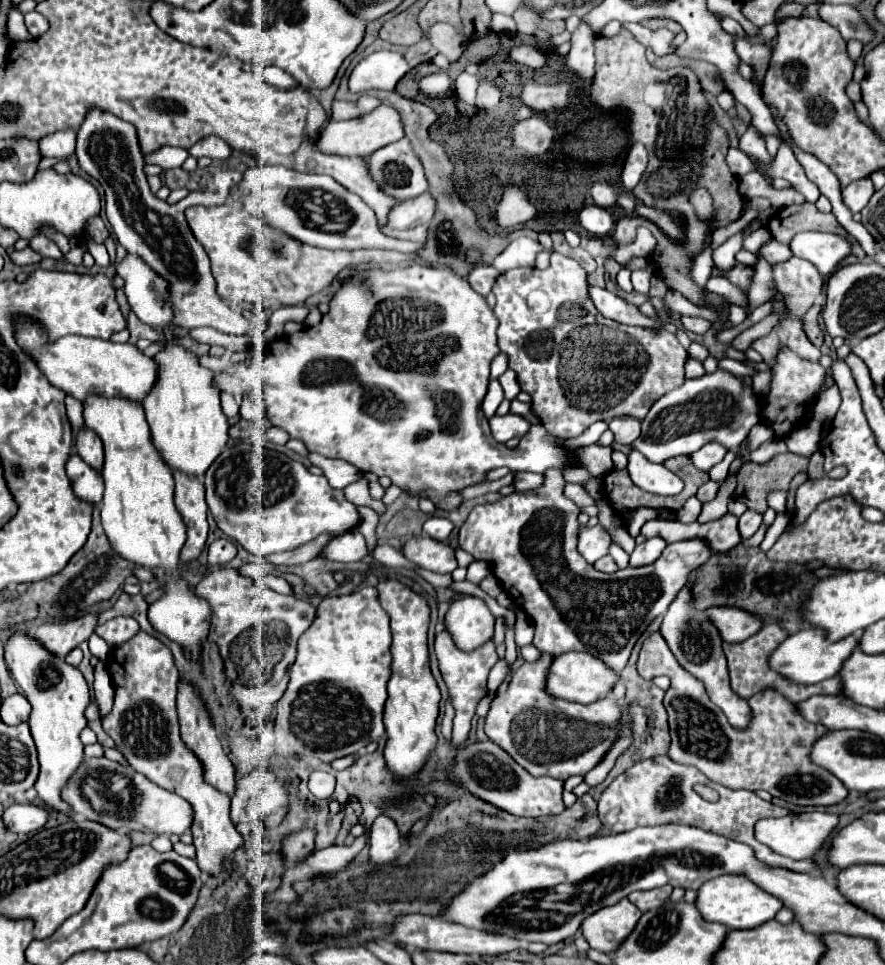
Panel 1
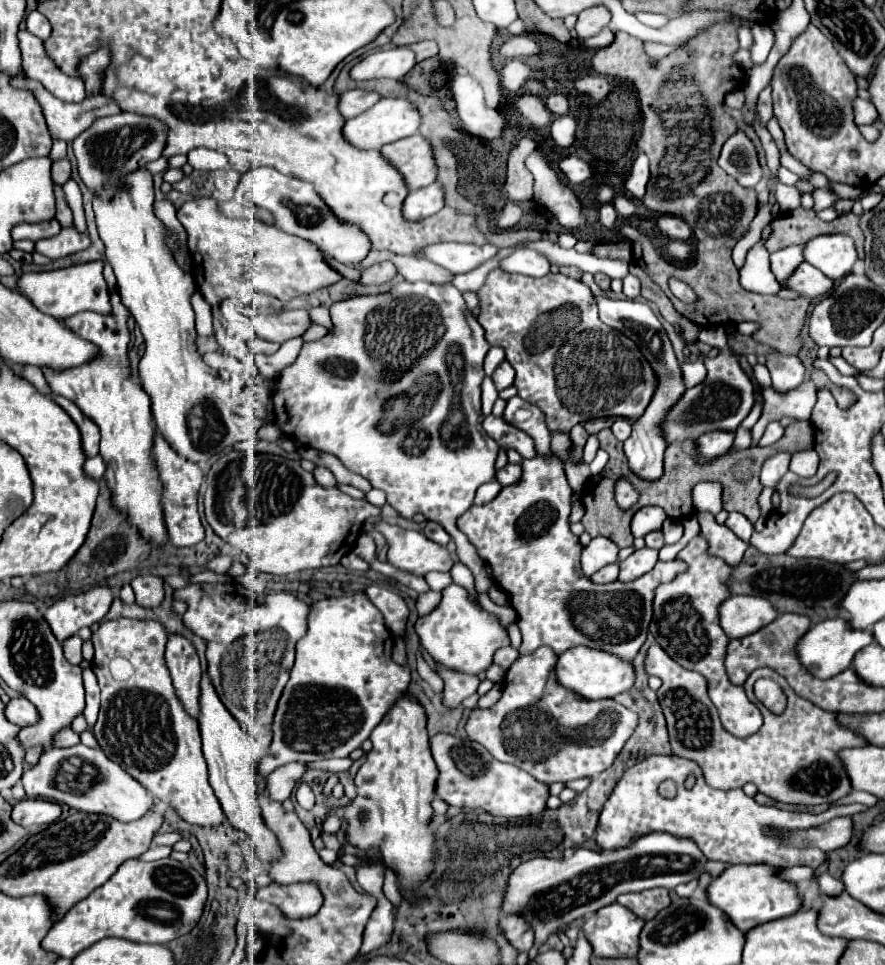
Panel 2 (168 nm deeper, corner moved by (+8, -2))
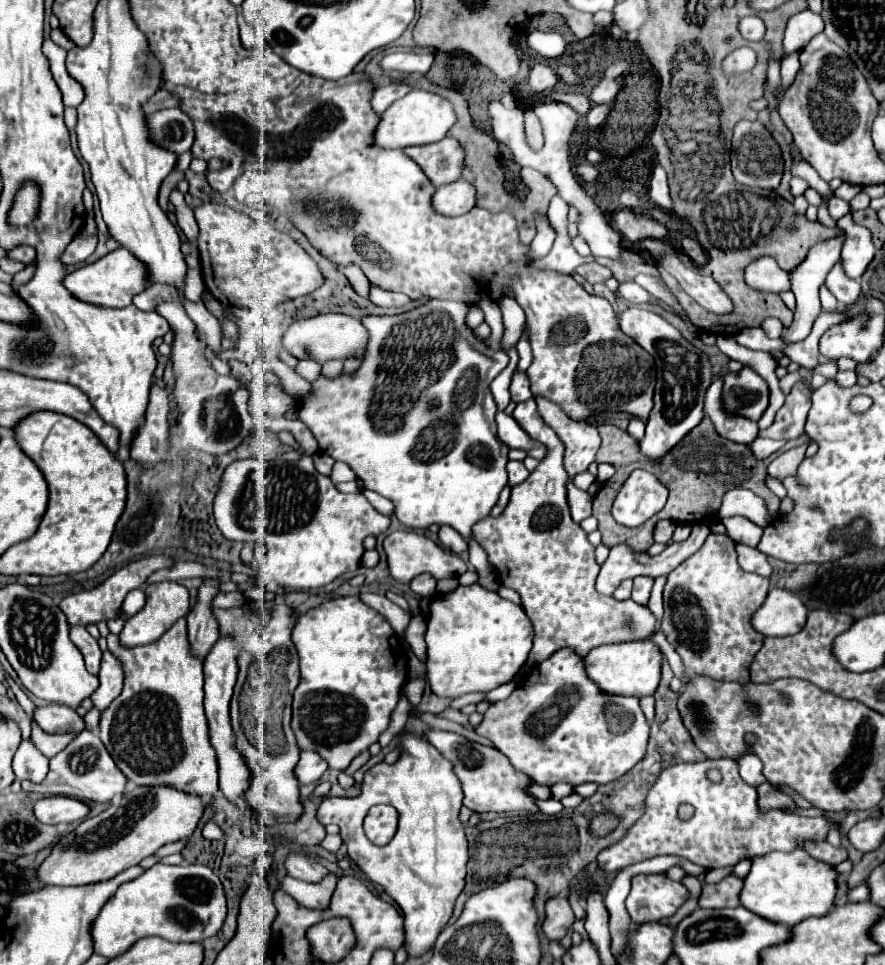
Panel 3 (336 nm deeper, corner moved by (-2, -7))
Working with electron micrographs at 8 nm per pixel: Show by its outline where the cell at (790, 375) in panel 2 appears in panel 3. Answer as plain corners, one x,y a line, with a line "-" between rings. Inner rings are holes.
803,383
793,385
791,393
785,399
785,405
777,411
773,425
759,431
759,435
769,439
783,439
783,441
799,439
801,435
805,435
803,427
809,407
811,407
811,391

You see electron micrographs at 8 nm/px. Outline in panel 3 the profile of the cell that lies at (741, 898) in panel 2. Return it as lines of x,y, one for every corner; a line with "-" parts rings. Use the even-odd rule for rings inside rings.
803,849
791,853
773,851
753,859
753,867
741,891
741,903
757,915
767,915
767,919
797,925
809,917
823,917
831,911
837,895
837,877
839,873
831,865
813,859

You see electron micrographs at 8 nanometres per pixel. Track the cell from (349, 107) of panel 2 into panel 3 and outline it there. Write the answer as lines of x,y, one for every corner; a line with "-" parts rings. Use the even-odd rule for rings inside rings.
391,83
385,87
377,87
373,93
373,99
371,99
371,105
373,105
375,113
381,115
393,101
401,99
409,91
411,91
411,85
407,85
407,83

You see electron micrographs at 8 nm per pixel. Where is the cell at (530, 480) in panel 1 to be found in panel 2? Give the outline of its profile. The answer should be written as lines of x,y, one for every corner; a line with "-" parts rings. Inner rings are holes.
507,464
505,468
501,468
495,476
495,480
501,484
501,486
511,486
515,484
517,480
521,478
521,466
519,464

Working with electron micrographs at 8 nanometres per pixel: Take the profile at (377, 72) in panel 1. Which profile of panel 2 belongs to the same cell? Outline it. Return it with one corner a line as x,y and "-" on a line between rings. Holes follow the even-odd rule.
395,46
389,50
377,50
367,58
359,60
349,76
353,80
377,80
393,78
401,80
415,66
415,54
407,46

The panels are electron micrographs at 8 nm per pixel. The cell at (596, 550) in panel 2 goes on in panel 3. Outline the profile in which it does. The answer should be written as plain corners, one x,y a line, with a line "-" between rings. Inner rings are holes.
703,523
693,525
693,531
691,531
691,535
689,535
685,541
681,541
681,543
669,543
669,547
667,547
661,555
657,555
657,557
651,557
651,555
647,555
647,553
637,553
637,551
633,551
633,549
627,547
627,545
615,545
615,547
611,549
607,561
601,565
601,573
599,573
599,577
597,577
597,591
599,591
601,595
609,595
609,597
611,597
613,591
621,585
623,579
635,579
635,577
639,577
639,575
645,575
645,577
653,577
653,579
655,579
655,577
659,577
659,575
667,575
667,573
673,571
679,563
683,563
687,557
691,557
691,555
705,543
707,535
709,535
709,527
707,527
707,525
703,525

